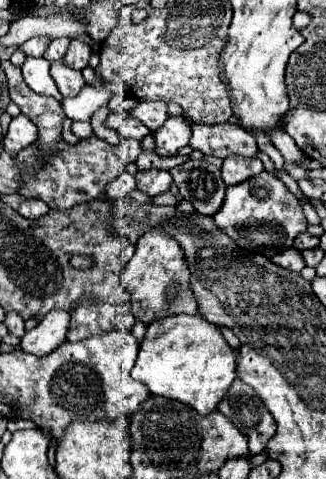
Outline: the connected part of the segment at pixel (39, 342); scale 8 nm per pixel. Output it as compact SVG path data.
M55 309L47 313L47 317L43 317L35 329L27 331L21 337L19 347L31 355L41 355L41 357L49 355L65 341L67 329L69 329L69 313Z

